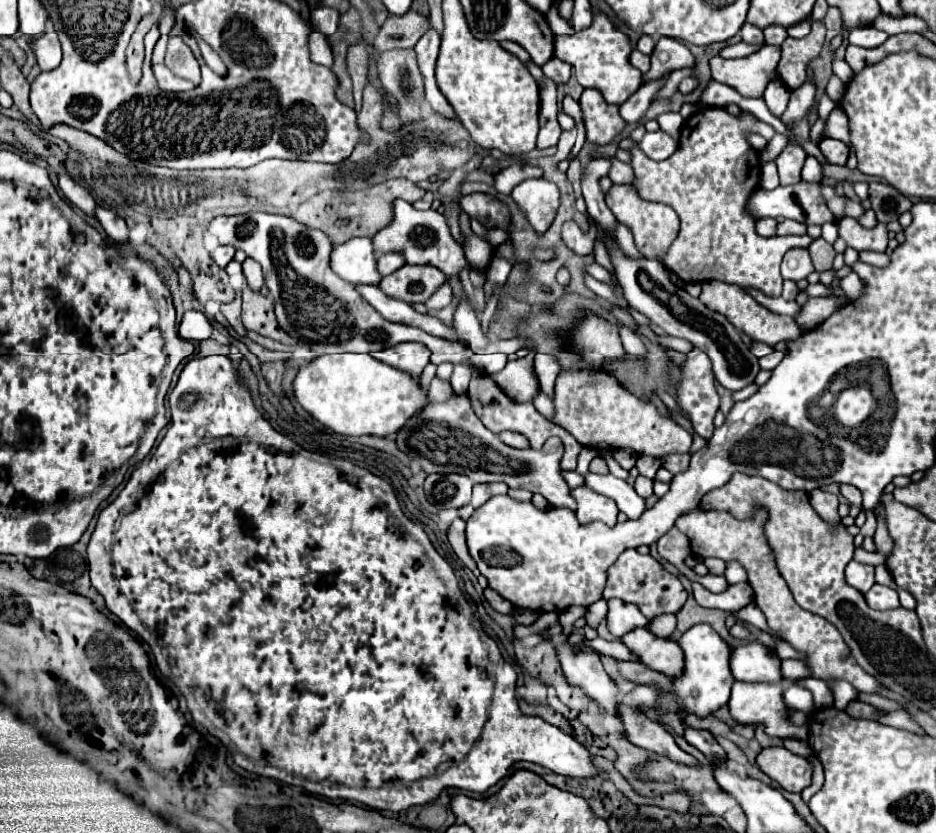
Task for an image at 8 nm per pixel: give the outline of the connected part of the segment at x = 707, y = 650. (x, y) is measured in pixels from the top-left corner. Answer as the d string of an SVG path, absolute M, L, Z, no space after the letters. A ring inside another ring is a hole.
M693 625L677 639L677 643L685 655L685 669L681 675L671 677L671 683L669 683L671 689L667 693L681 699L685 713L693 713L697 717L707 717L713 711L717 711L719 707L727 705L727 701L729 701L731 685L735 681L729 671L731 649L717 635L717 631L709 625Z

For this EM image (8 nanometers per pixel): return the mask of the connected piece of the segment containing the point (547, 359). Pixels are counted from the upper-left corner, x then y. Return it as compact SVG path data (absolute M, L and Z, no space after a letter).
M537 353L537 355L535 355L535 371L537 371L537 375L539 375L541 391L543 391L549 399L553 399L553 395L555 395L553 385L555 385L555 379L557 379L559 371L561 371L559 365L557 365L557 361L555 361L555 357Z

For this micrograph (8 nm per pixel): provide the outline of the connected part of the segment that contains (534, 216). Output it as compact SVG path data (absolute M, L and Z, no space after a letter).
M529 179L517 185L511 193L515 203L525 211L529 223L537 233L543 233L557 213L559 191L545 179Z

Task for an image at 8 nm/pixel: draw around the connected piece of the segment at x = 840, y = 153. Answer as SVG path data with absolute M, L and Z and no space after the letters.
M823 137L819 143L819 149L825 155L825 159L835 165L845 165L845 161L849 157L849 147L843 141L837 141L831 137Z

